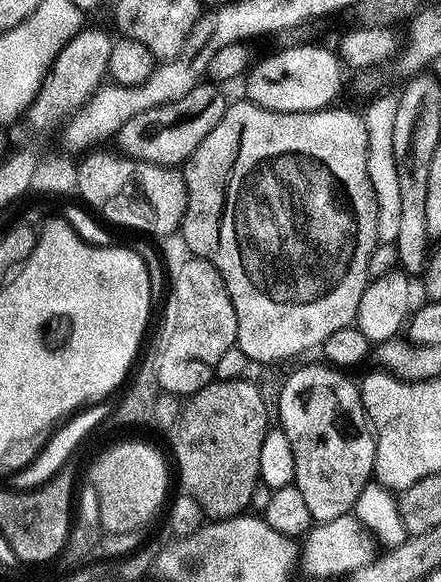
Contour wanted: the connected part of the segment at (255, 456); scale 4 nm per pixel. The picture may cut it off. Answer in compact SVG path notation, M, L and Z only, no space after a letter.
M214 379L209 384L204 385L198 393L192 394L184 402L181 410L181 420L177 422L175 426L175 432L173 437L173 457L177 460L177 469L175 465L175 473L181 476L180 488L184 492L192 495L196 500L205 508L206 514L210 518L220 519L222 517L240 517L250 508L252 503L252 492L259 485L259 450L263 447L263 439L268 435L271 428L271 409L265 406L265 397L252 385L249 381L220 381L220 379Z

